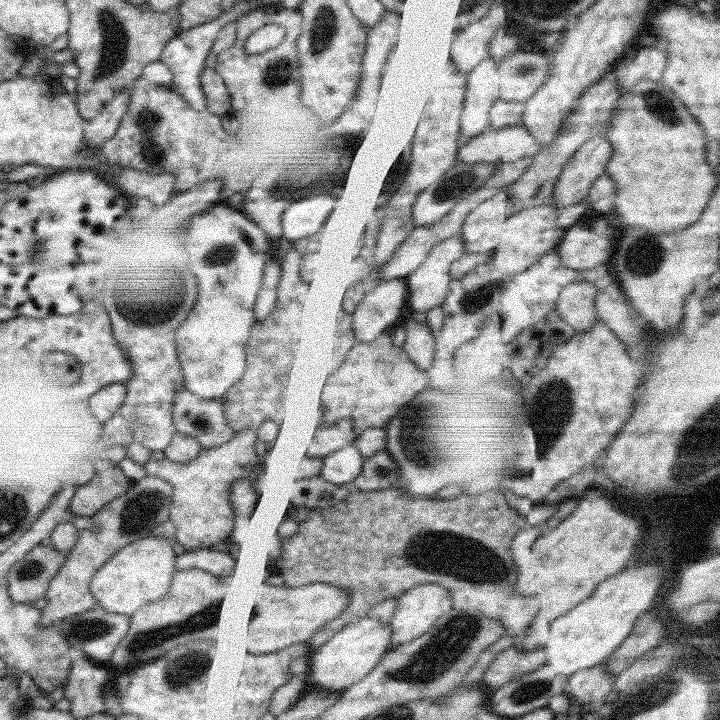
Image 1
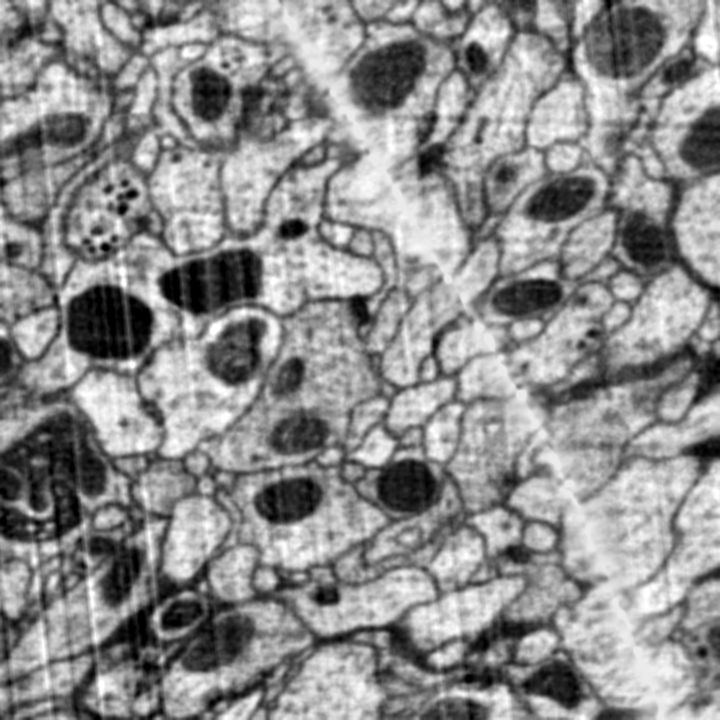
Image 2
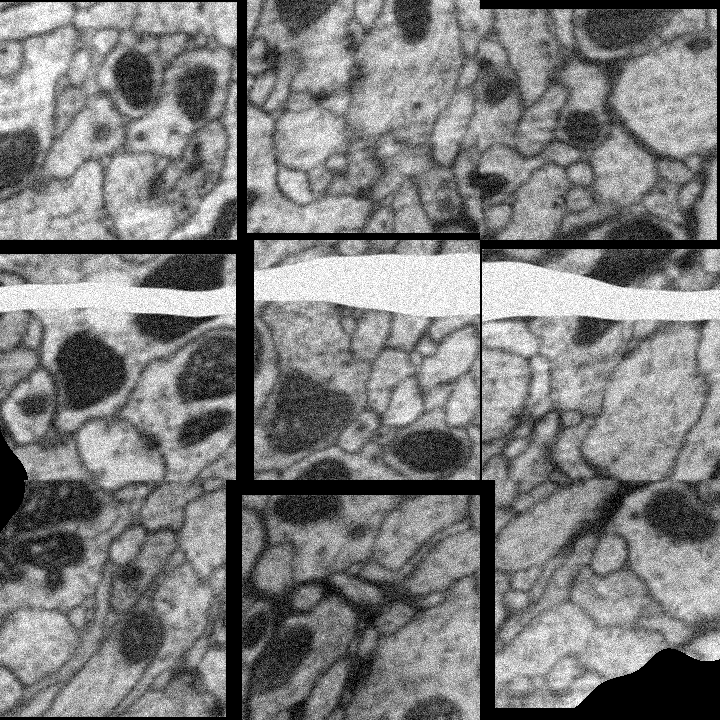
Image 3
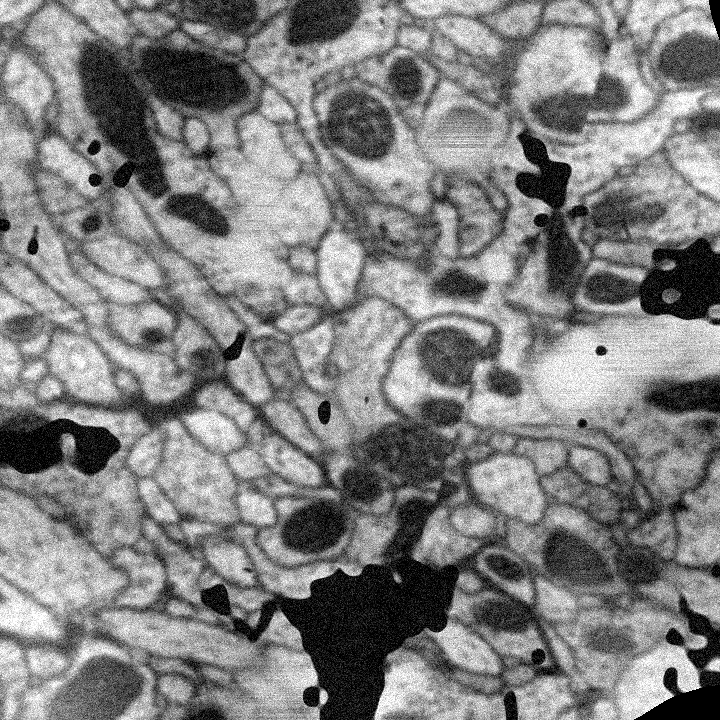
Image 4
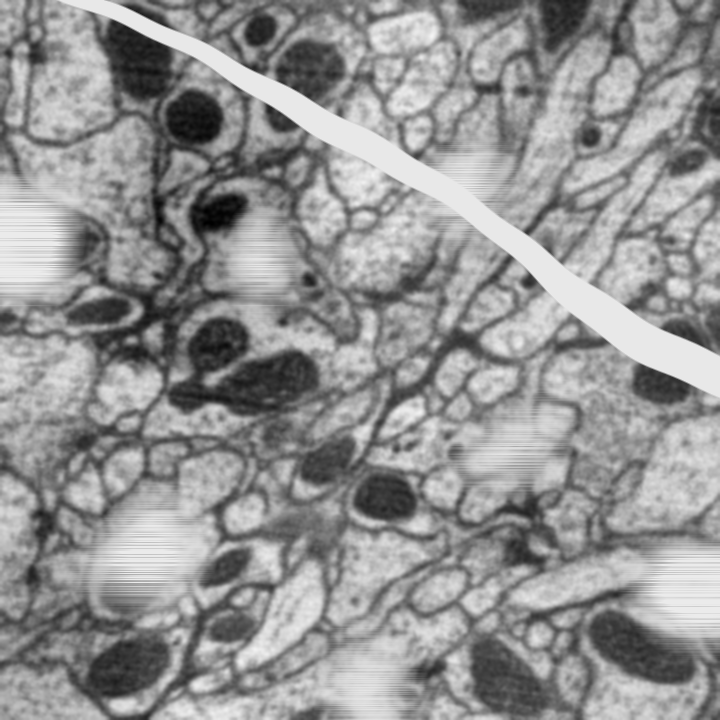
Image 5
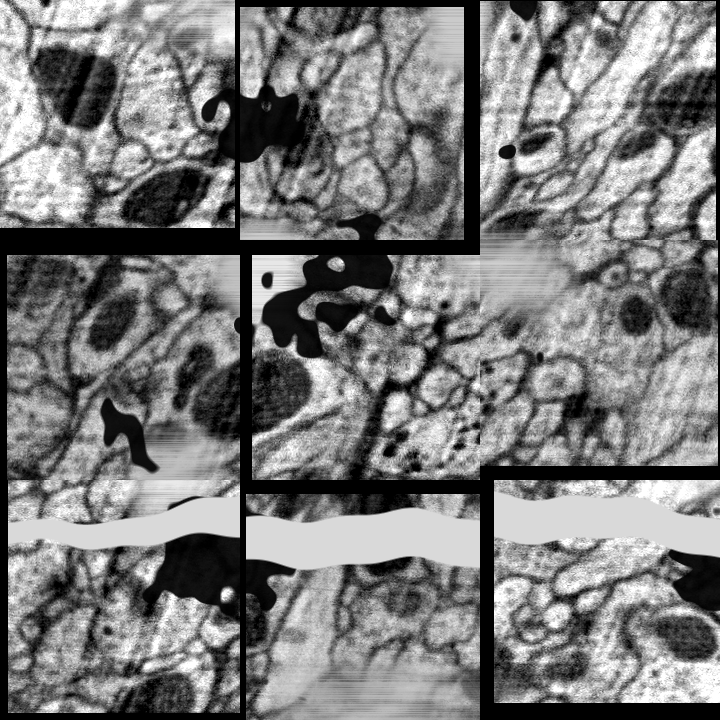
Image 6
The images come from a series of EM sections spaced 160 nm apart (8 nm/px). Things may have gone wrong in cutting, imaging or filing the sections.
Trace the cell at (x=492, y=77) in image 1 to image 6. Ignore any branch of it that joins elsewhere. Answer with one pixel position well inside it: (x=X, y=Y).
(x=549, y=103)

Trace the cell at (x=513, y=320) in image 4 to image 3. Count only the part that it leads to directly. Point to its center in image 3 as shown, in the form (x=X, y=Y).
(x=195, y=399)

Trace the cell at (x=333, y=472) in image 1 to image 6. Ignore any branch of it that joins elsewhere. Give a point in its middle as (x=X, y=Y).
(x=396, y=407)

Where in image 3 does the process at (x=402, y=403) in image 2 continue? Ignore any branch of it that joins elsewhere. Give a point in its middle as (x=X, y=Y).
(x=452, y=357)

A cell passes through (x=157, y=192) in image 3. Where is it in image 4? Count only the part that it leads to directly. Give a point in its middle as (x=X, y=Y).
(x=480, y=224)

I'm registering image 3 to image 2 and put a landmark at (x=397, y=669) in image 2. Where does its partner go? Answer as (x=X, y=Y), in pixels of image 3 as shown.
(x=457, y=643)

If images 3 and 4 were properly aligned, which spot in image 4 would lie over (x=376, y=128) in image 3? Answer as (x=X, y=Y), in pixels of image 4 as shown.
(x=229, y=251)

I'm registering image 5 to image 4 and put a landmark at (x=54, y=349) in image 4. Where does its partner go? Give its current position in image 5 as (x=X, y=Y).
(x=640, y=262)

